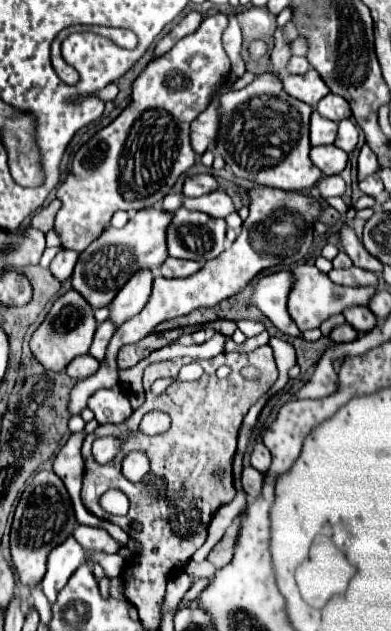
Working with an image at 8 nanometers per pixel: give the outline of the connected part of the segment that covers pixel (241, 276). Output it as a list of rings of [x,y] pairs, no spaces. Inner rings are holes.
[[[267,186],[249,190],[249,198],[251,198],[249,216],[243,222],[243,232],[231,244],[231,248],[221,252],[215,260],[205,262],[205,266],[201,270],[197,270],[195,274],[191,274],[187,278],[169,280],[169,278],[163,278],[161,274],[155,276],[153,292],[151,292],[151,298],[145,304],[145,308],[137,316],[127,320],[127,324],[121,324],[117,328],[117,332],[113,334],[113,338],[107,346],[107,354],[105,354],[105,360],[101,362],[99,370],[93,376],[89,376],[87,380],[79,380],[75,384],[75,388],[71,390],[69,408],[73,414],[79,414],[83,408],[87,408],[87,400],[93,392],[97,392],[101,388],[113,388],[119,384],[117,352],[121,346],[139,342],[141,338],[151,334],[151,330],[157,324],[161,324],[165,320],[185,316],[197,308],[217,306],[221,300],[241,292],[265,268],[289,266],[289,264],[299,262],[307,254],[307,250],[313,242],[313,222],[317,220],[319,212],[321,212],[319,204],[313,198],[303,196],[299,192],[285,192],[285,190],[275,190],[275,188],[267,188]]]

